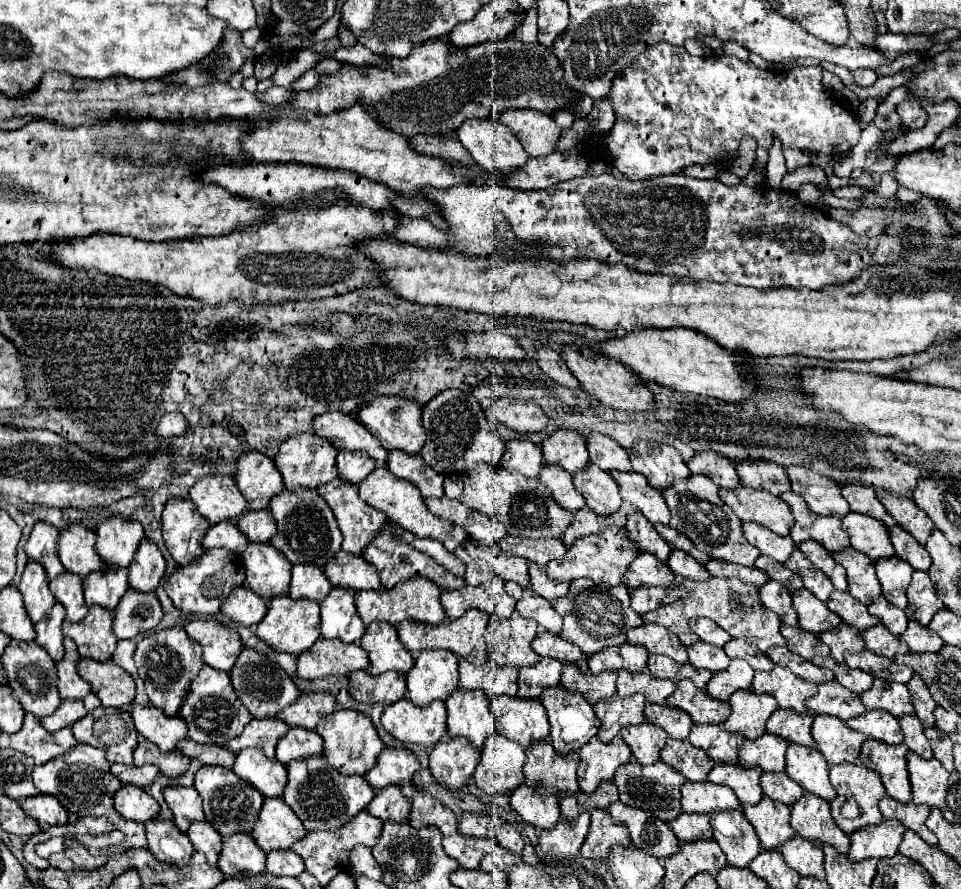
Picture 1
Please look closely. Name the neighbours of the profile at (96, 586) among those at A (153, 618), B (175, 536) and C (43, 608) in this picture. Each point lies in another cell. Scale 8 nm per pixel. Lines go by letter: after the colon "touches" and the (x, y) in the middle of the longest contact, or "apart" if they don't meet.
A: touches (119, 601)
B: apart
C: apart

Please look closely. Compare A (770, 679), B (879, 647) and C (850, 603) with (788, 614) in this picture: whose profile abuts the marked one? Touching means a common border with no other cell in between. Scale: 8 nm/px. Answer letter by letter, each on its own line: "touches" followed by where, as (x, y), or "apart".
A: apart
B: apart
C: apart

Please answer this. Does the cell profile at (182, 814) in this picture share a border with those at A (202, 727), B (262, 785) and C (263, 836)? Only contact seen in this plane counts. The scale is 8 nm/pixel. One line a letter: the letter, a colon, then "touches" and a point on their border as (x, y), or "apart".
A: apart
B: apart
C: apart

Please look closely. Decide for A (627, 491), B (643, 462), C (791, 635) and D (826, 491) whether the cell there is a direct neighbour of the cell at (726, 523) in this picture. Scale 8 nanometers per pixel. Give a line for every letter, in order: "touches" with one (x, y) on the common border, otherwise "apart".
A: touches (667, 507)
B: touches (675, 482)
C: apart
D: apart

